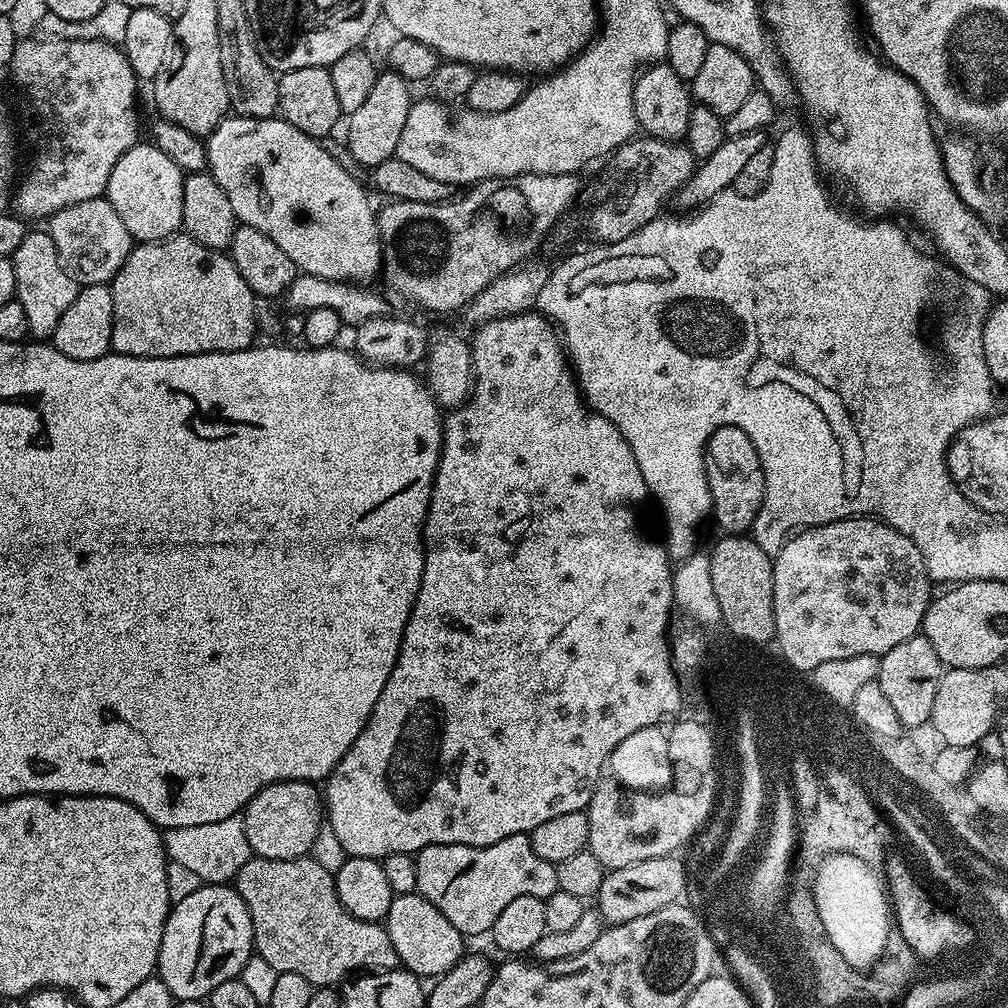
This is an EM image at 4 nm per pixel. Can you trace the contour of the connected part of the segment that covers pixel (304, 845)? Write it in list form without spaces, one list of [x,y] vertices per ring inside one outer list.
[[[283,780],[266,786],[249,802],[242,815],[253,853],[271,860],[309,855],[314,838],[318,838],[318,830],[326,820],[321,793],[315,783],[306,780]]]

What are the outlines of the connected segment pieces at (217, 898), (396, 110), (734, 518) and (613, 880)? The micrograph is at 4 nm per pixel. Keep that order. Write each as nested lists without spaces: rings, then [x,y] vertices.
[[[201,883],[194,894],[171,905],[162,930],[158,975],[177,1001],[204,1000],[214,986],[237,979],[253,955],[252,919],[246,902],[228,884]]]
[[[391,70],[379,73],[370,89],[370,95],[358,110],[354,110],[347,117],[348,136],[346,143],[350,154],[360,163],[361,169],[371,170],[382,162],[389,160],[391,156],[397,155],[402,138],[402,130],[408,124],[408,115],[414,103],[414,97],[410,89],[409,81]]]
[[[722,426],[714,430],[704,448],[704,478],[708,482],[710,516],[716,519],[717,526],[721,528],[719,531],[724,534],[747,533],[747,528],[759,521],[764,507],[764,471],[758,450],[754,450],[754,442],[750,442],[750,438],[746,438],[746,434],[734,426]]]
[[[659,856],[635,863],[634,866],[611,869],[594,898],[595,907],[604,919],[605,925],[630,922],[639,916],[654,914],[666,906],[677,903],[686,888],[686,870],[679,857]]]

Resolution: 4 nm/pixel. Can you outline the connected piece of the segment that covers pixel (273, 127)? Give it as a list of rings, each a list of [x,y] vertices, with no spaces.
[[[232,114],[221,120],[220,125],[206,137],[206,143],[208,145],[207,171],[211,172],[213,178],[218,182],[218,186],[222,186],[222,190],[226,190],[226,198],[230,198],[230,206],[234,206],[237,221],[254,230],[262,230],[262,234],[266,234],[266,238],[271,238],[285,252],[286,258],[290,258],[290,262],[294,262],[296,269],[303,275],[317,276],[323,280],[343,280],[361,286],[367,285],[372,282],[368,280],[374,279],[375,276],[377,279],[381,275],[382,237],[377,209],[375,207],[372,209],[372,204],[368,201],[363,186],[358,182],[359,179],[356,176],[346,174],[346,170],[342,170],[342,166],[338,166],[338,162],[334,162],[334,158],[330,158],[330,154],[326,154],[323,143],[317,137],[307,136],[305,132],[290,126],[290,122],[286,122],[282,118],[259,120],[258,118]]]

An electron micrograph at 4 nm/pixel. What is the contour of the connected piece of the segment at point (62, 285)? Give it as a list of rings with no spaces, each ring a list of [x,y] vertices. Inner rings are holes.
[[[30,230],[10,259],[14,266],[16,300],[22,310],[26,310],[29,333],[36,338],[51,338],[54,326],[58,326],[70,302],[74,302],[81,285],[64,269],[64,264],[58,258],[58,246],[54,246],[54,238],[46,230]]]

